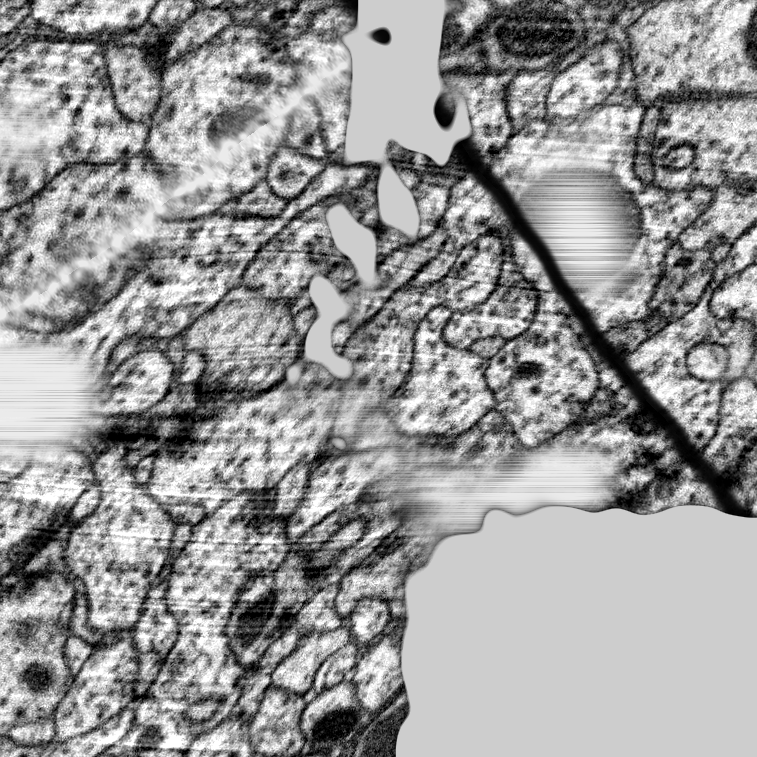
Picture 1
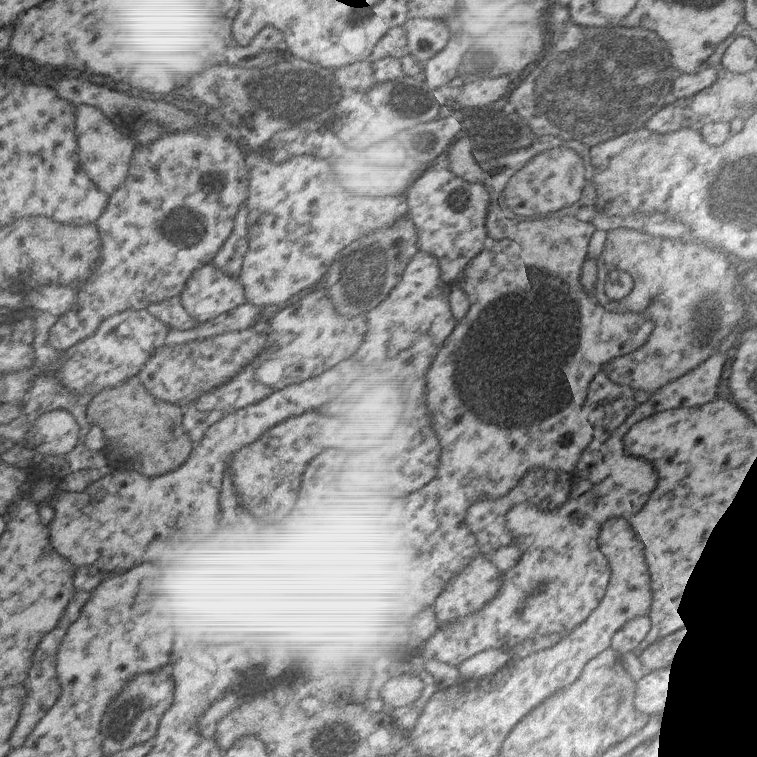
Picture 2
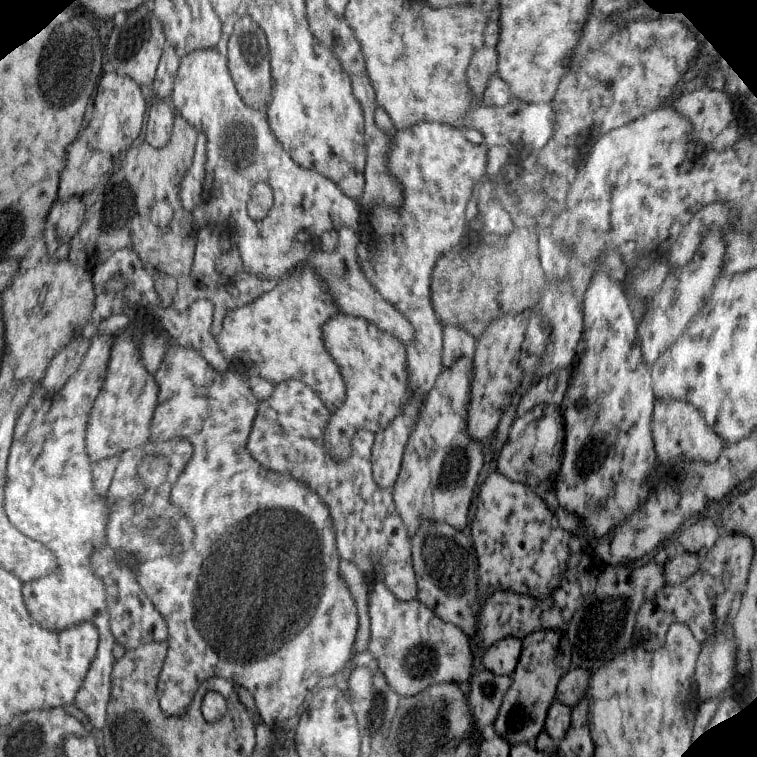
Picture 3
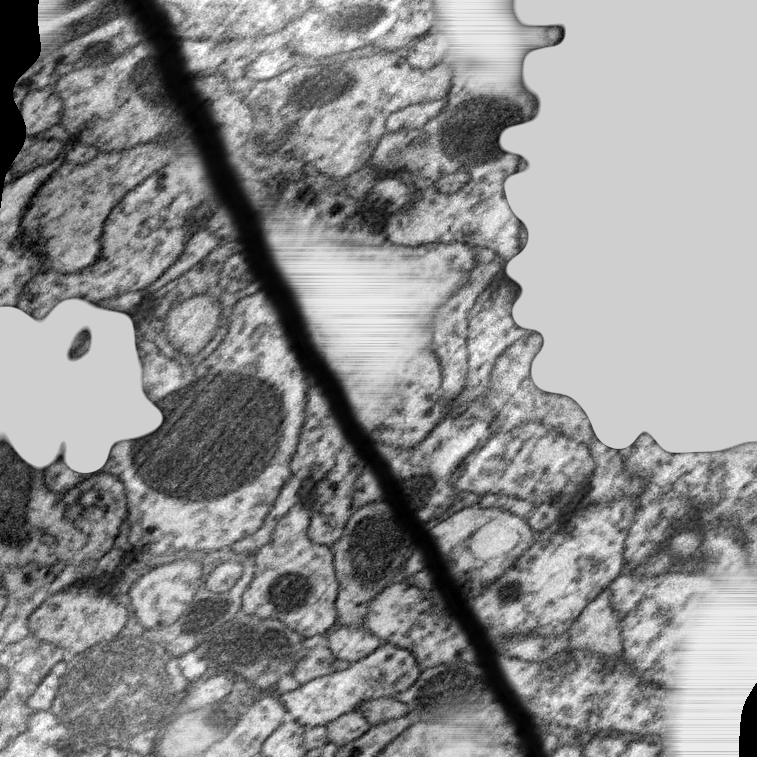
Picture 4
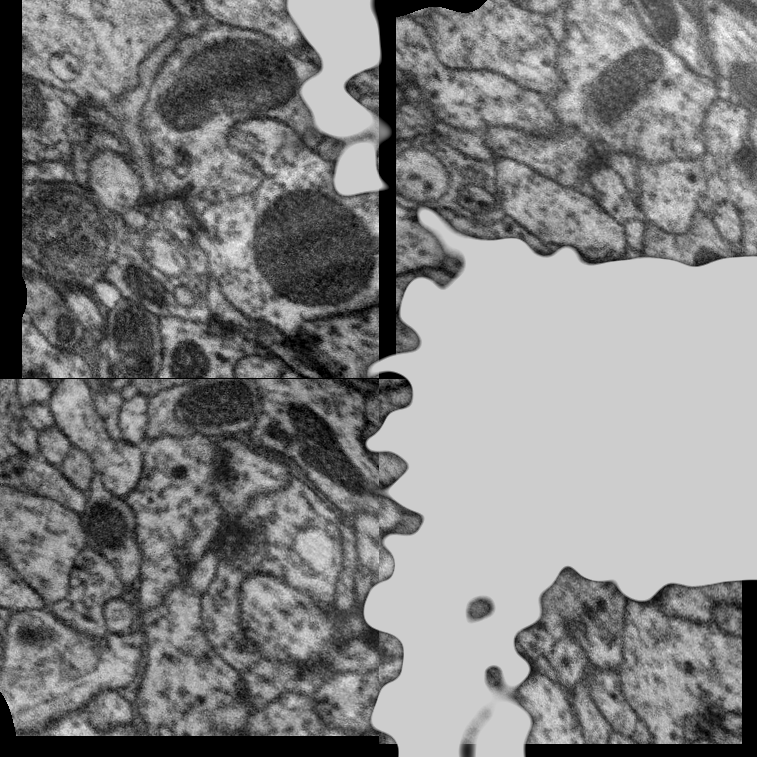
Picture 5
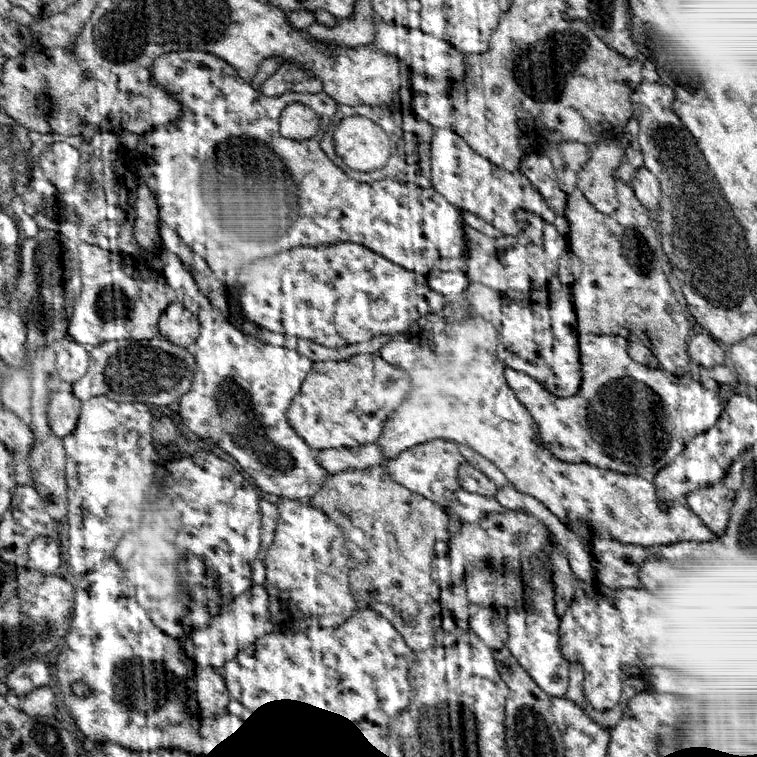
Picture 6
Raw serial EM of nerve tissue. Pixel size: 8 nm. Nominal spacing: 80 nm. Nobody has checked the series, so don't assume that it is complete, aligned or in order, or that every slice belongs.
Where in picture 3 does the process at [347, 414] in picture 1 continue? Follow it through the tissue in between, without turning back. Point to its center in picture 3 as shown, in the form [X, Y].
[370, 361]

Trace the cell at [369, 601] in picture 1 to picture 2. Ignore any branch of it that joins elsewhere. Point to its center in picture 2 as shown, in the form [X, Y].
[248, 755]

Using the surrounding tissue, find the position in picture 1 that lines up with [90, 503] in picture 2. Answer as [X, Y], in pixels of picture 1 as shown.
[186, 442]

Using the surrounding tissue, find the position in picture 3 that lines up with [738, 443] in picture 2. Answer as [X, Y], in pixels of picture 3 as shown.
[25, 691]

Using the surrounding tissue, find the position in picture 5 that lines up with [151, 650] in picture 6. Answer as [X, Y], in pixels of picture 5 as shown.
[228, 690]

